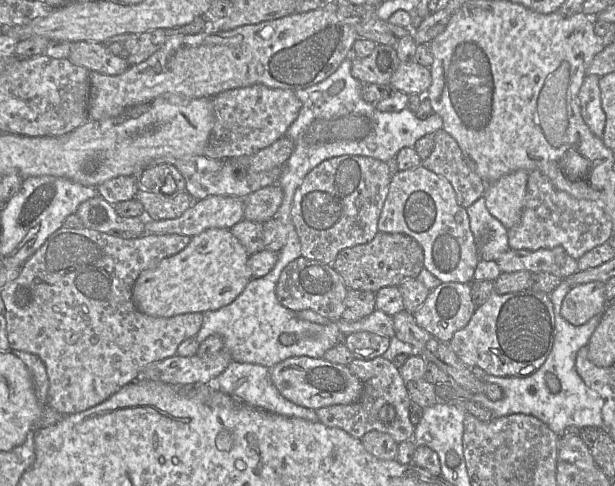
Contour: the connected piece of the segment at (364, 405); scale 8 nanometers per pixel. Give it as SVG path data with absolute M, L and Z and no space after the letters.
M383 356L370 360L354 358L348 368L363 385L361 397L351 404L330 405L315 410L318 421L328 427L340 428L358 439L375 430L390 435L397 443L412 440L415 426L409 417L411 398L399 369Z

